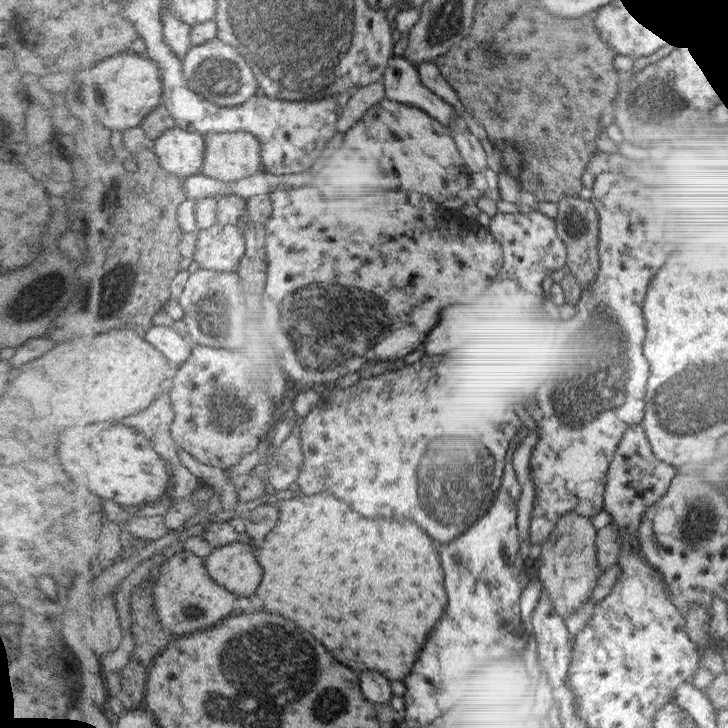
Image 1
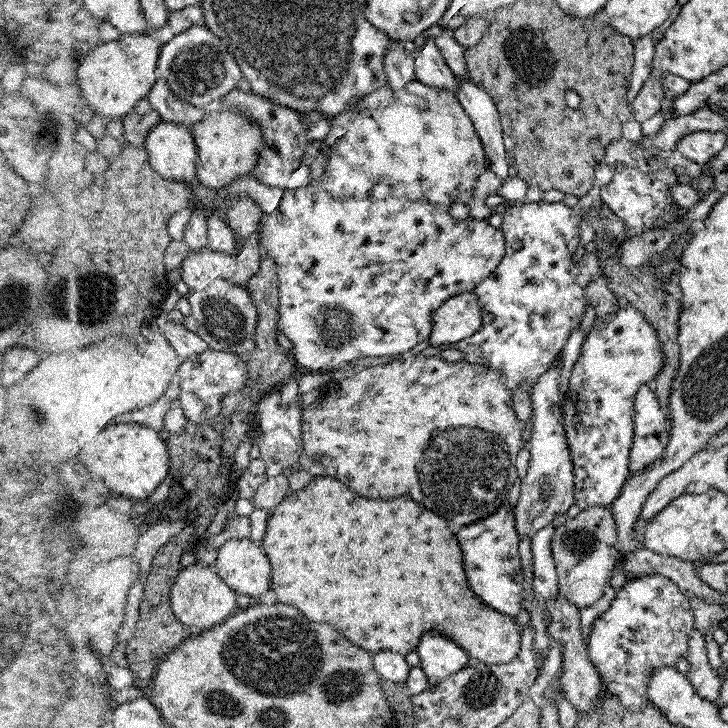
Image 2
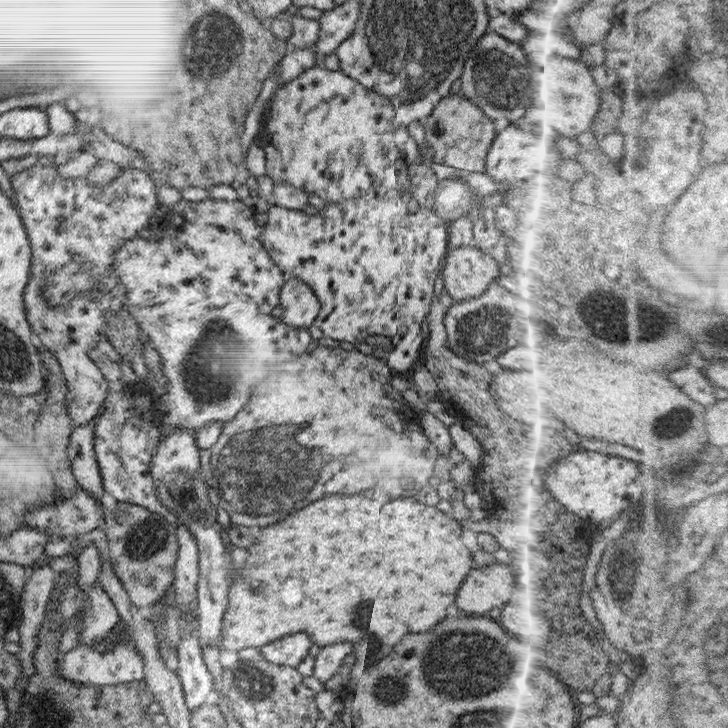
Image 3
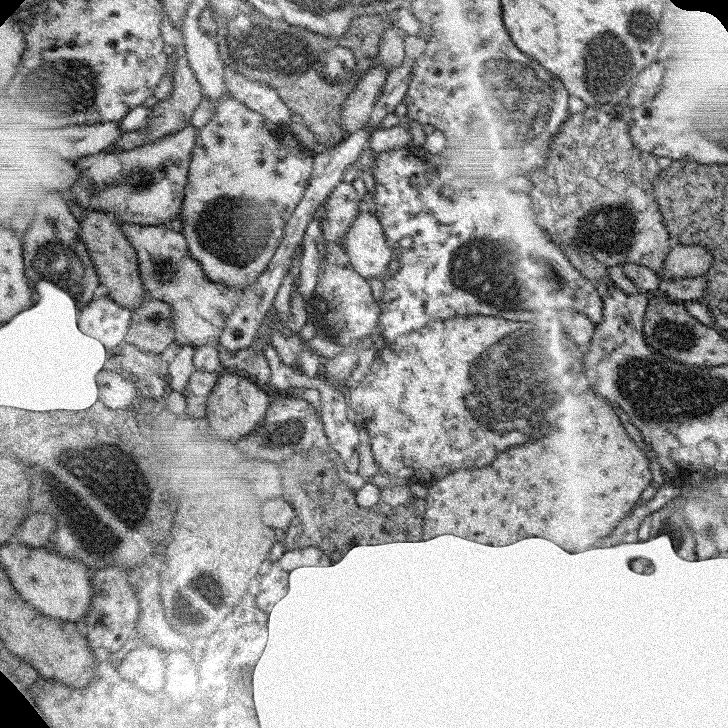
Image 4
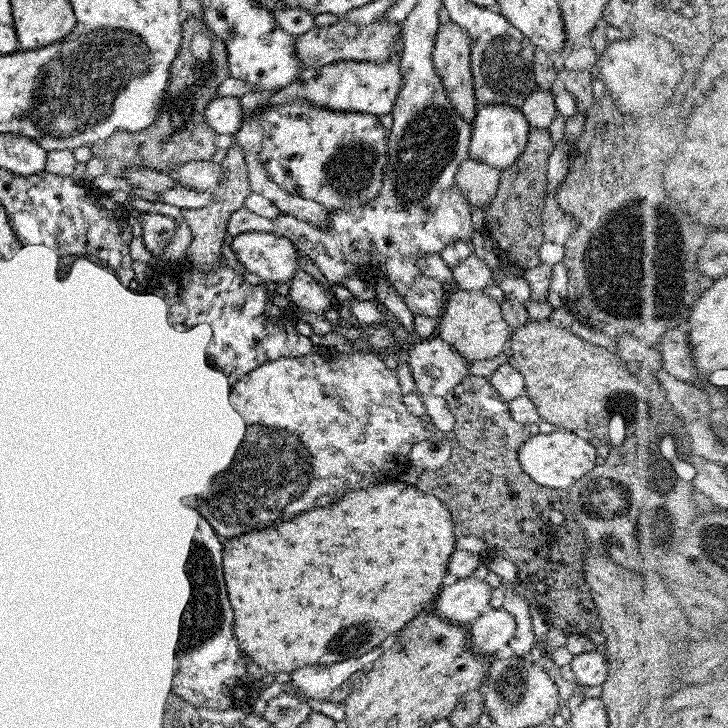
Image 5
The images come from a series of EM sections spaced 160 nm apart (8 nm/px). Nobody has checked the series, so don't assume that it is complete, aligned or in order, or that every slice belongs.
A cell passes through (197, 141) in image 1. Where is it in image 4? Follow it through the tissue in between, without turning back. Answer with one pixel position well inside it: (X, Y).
(105, 322)

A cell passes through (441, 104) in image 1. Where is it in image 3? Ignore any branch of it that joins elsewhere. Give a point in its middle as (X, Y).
(334, 25)

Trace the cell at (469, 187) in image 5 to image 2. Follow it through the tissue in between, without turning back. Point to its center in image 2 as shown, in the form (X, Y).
(246, 215)

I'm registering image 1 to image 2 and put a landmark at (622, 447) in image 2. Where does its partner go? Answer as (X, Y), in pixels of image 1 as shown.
(607, 453)

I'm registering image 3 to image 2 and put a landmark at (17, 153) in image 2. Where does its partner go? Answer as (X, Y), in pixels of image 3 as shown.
(678, 193)

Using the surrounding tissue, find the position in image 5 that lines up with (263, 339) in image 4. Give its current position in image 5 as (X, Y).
(404, 275)

